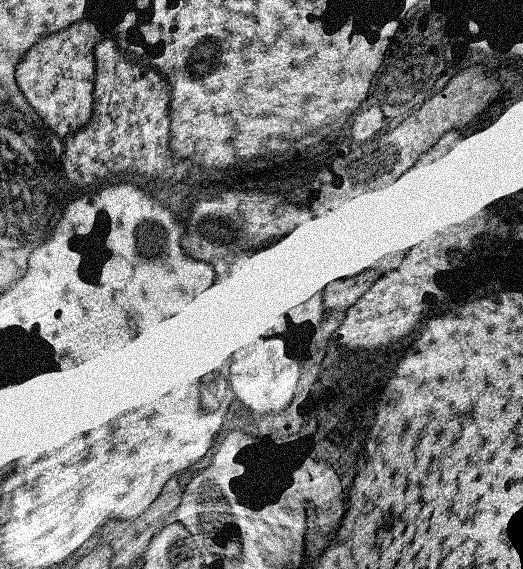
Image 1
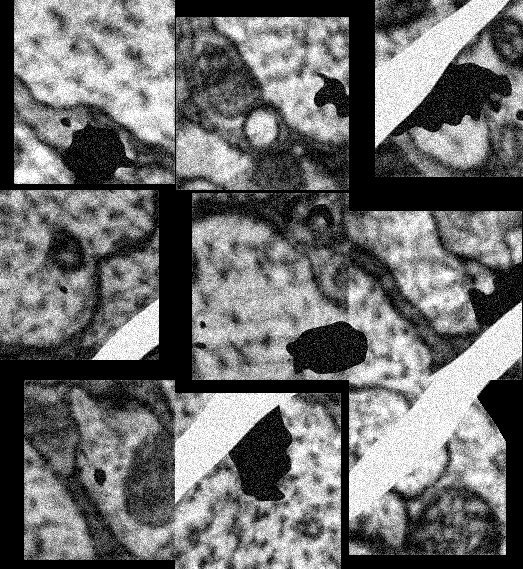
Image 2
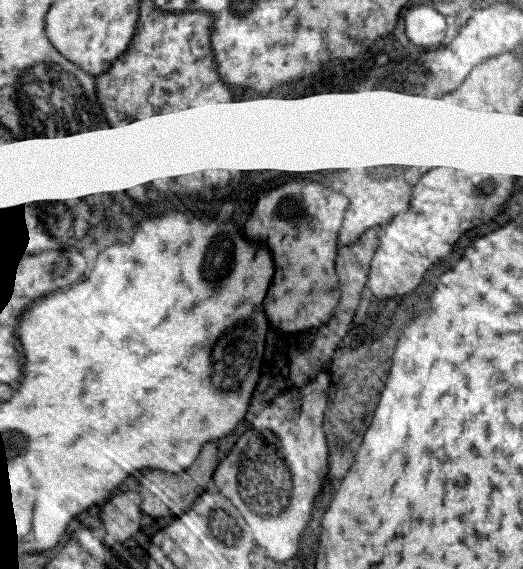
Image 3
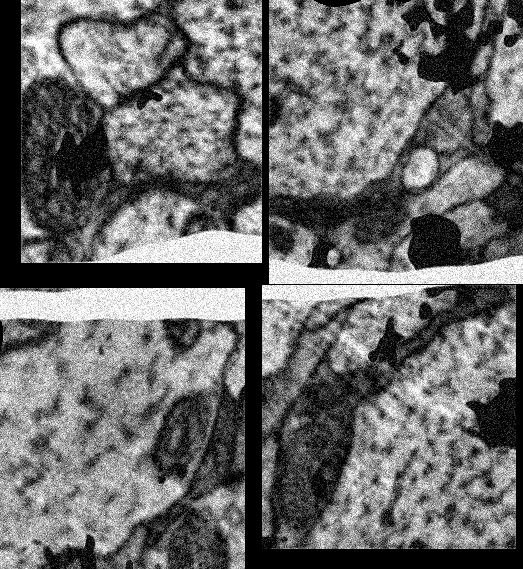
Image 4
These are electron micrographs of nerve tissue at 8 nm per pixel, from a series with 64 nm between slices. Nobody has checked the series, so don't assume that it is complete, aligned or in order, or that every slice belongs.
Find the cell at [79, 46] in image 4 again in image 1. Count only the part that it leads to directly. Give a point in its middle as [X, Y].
[59, 77]

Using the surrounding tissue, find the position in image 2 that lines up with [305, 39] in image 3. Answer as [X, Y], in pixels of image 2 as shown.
[18, 316]

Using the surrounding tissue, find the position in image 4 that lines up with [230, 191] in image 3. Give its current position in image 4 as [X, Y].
[226, 177]

